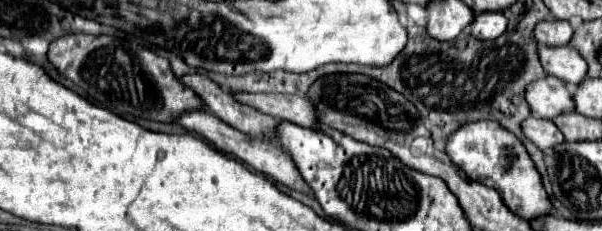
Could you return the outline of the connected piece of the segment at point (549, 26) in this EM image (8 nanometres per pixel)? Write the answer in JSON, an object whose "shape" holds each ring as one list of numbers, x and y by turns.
{"shape":[[547,20,535,26,535,38,543,46,567,46,573,38,573,30,565,20]]}

